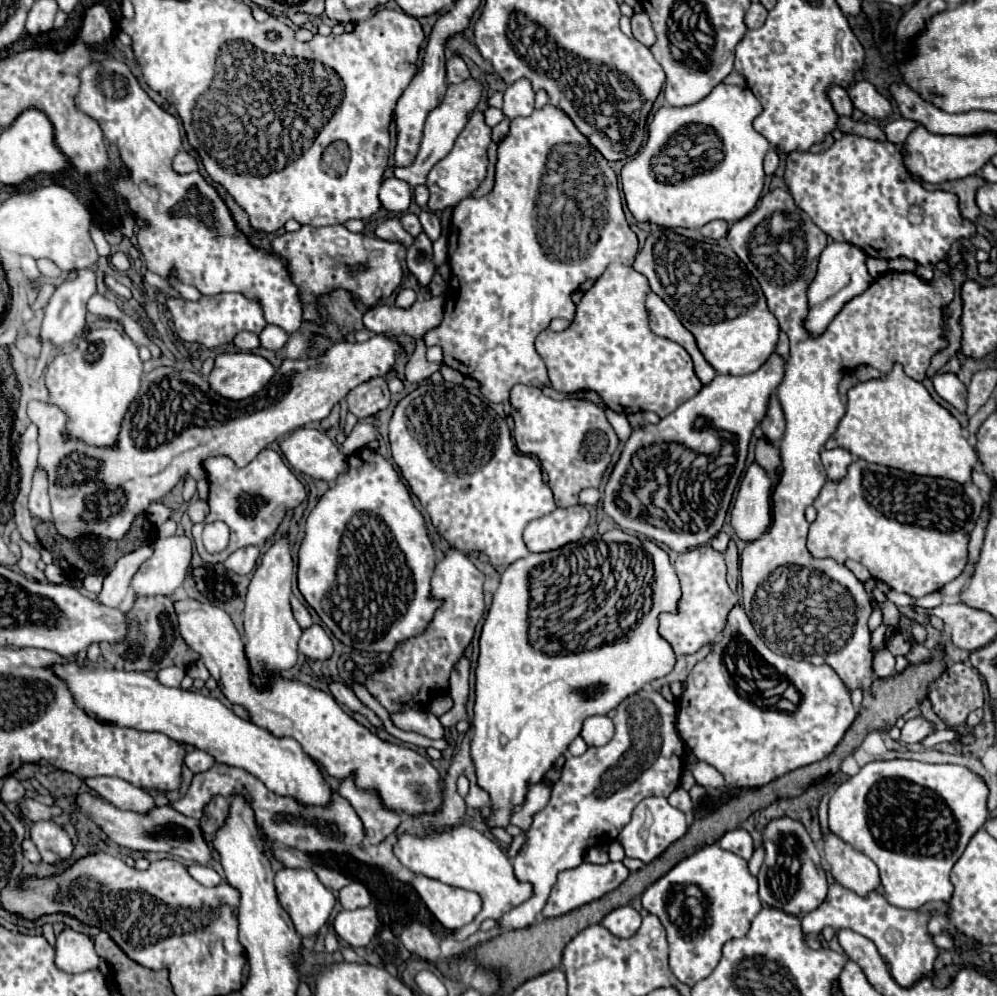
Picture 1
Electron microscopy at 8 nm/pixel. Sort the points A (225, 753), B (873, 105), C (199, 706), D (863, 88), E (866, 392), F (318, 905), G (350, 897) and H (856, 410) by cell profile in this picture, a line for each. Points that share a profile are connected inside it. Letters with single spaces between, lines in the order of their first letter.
A C
B D
E H
F
G

